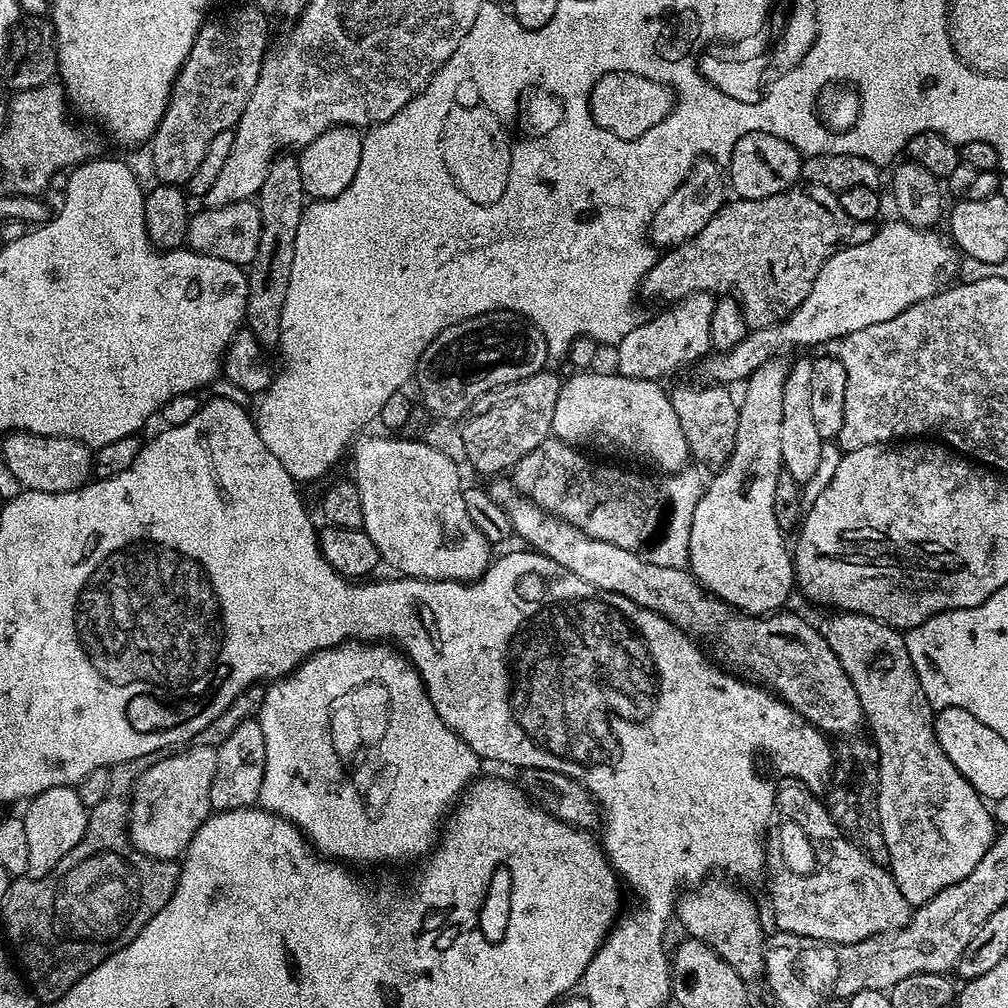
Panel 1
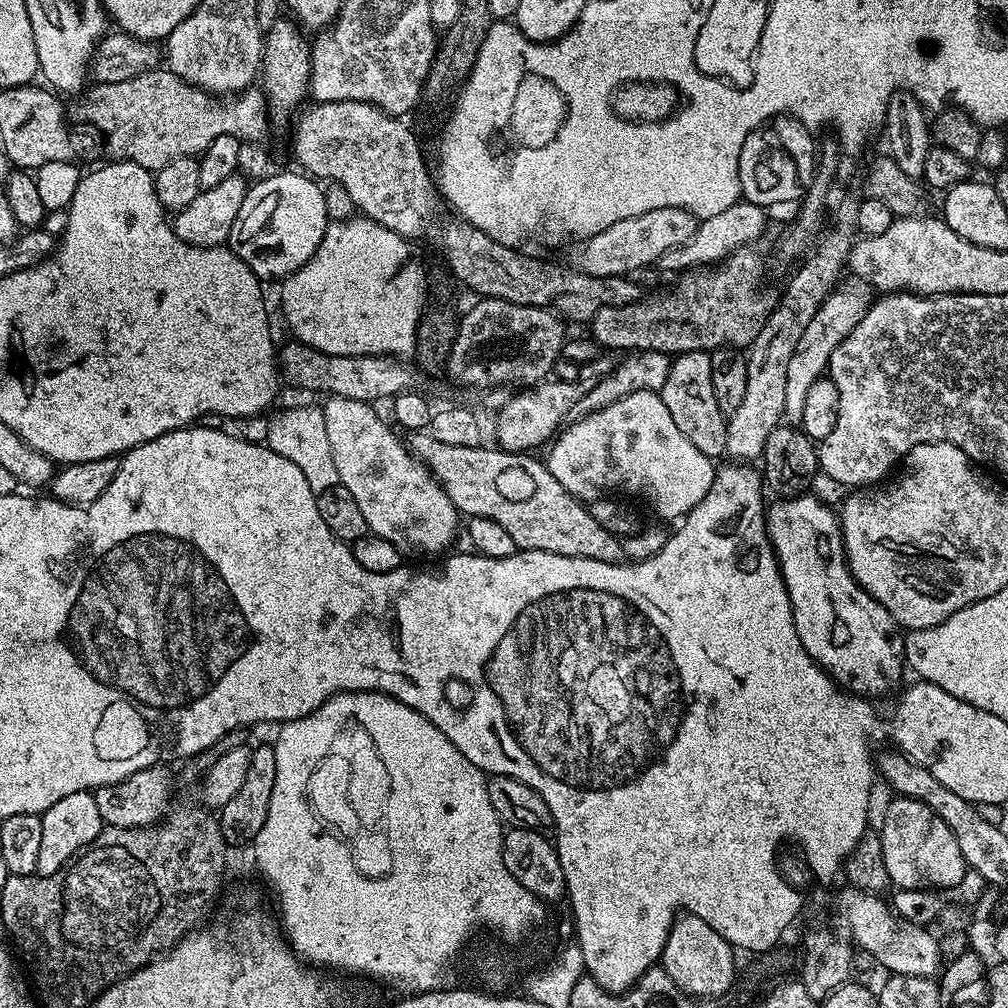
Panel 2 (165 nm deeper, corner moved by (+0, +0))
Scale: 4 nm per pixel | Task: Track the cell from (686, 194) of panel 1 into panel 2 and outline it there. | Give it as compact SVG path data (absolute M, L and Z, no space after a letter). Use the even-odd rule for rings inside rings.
M669 206L638 214L634 218L622 218L614 226L606 226L602 234L594 234L588 240L573 243L567 249L567 263L576 271L591 276L628 276L636 274L647 264L655 265L662 256L693 238L698 217L684 208Z

